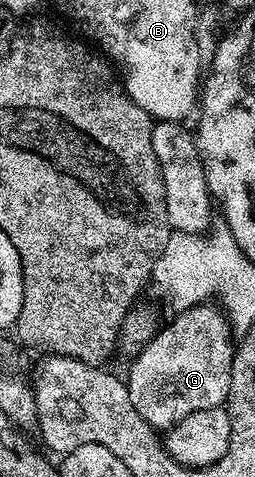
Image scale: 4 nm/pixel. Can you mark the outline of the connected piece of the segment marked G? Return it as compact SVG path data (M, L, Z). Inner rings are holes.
M203 303L194 305L190 309L183 309L177 314L175 321L170 321L166 326L159 328L155 332L154 338L142 348L137 357L129 362L130 374L125 374L124 380L128 387L128 395L132 399L132 407L136 407L136 411L140 411L140 419L144 419L156 431L169 431L174 428L176 423L180 423L180 419L184 419L188 415L192 415L196 411L204 411L205 409L216 409L225 406L226 396L228 395L228 387L232 387L232 359L234 358L234 350L236 348L235 338L232 336L232 330L229 320L221 308L214 303Z

